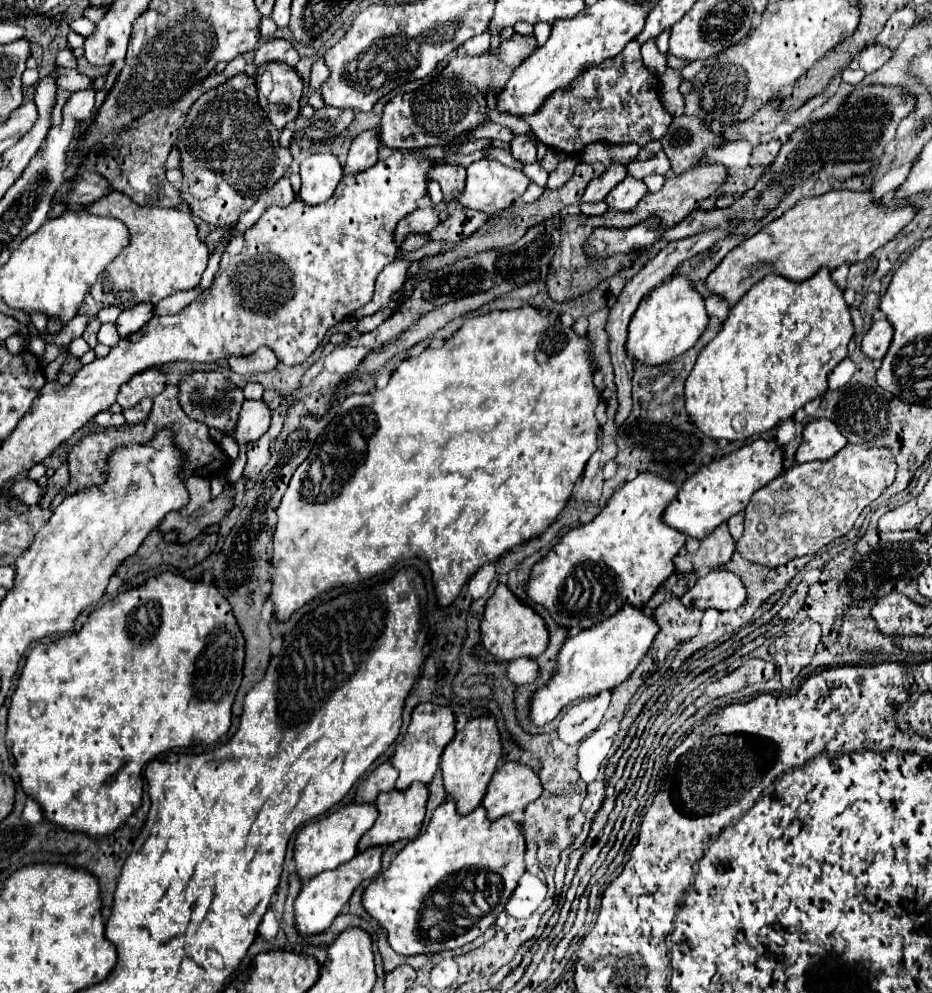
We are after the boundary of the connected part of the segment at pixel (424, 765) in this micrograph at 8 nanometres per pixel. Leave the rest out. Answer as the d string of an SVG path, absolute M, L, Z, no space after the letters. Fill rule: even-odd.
M420 703L414 707L412 711L412 721L402 737L402 741L396 745L394 755L390 757L390 763L398 769L398 781L396 781L396 789L398 791L406 791L410 787L410 783L420 781L420 783L430 783L432 777L436 775L438 767L440 767L440 753L444 751L444 745L448 745L448 741L452 741L454 737L454 715L448 707L438 707L432 703Z

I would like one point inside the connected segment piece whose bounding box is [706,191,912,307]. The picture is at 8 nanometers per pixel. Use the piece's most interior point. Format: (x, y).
(840, 227)

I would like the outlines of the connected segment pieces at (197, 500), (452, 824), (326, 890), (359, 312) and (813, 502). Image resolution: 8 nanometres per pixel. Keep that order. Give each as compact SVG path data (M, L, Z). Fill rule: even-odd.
M192 477L186 481L190 489L190 503L184 509L172 511L162 521L162 531L168 533L172 529L178 531L178 541L192 541L198 537L208 525L220 523L224 515L234 507L236 489L226 483L222 493L216 499L210 499L210 483L200 477Z
M444 801L442 805L436 807L434 815L430 817L424 833L420 833L416 839L412 839L400 853L398 857L390 863L390 867L382 873L382 879L374 879L362 893L362 907L368 911L368 915L372 919L376 919L380 923L382 929L386 929L388 933L388 943L390 947L400 953L400 955L418 955L418 953L438 953L438 951L444 951L444 949L458 949L470 941L474 941L476 937L480 937L496 919L498 915L504 911L504 905L506 901L510 899L510 895L514 893L516 885L518 885L518 879L522 877L522 873L526 871L524 867L524 851L526 851L526 843L524 843L524 835L522 831L518 829L518 823L514 823L510 817L502 817L500 821L488 821L488 817L484 817L484 809L478 807L474 809L472 813L468 815L460 815L456 811L456 805L454 801ZM434 925L440 925L440 931L430 931Z
M370 847L362 853L356 853L356 857L352 861L344 863L340 869L320 873L320 877L312 877L312 881L306 881L302 885L300 895L294 901L294 931L302 937L318 935L318 933L326 931L332 925L332 921L336 919L336 915L340 913L340 909L348 903L354 889L362 881L376 877L376 873L380 871L380 861L382 861L382 849Z
M396 257L386 269L382 269L382 273L378 275L376 279L376 291L374 291L374 297L370 303L366 303L364 307L356 309L354 313L350 313L346 317L346 321L350 319L360 319L360 317L366 317L366 315L374 315L376 311L388 307L390 303L390 297L402 287L402 283L406 281L406 273L408 273L408 267L412 265L412 261L406 261L406 259L400 259Z
M846 445L828 461L800 463L778 475L766 487L756 491L744 509L744 535L736 541L736 551L750 563L762 567L780 567L790 559L814 555L818 549L830 541L846 535L862 509L870 505L880 493L894 483L896 461L892 453L884 447L864 447L864 445Z

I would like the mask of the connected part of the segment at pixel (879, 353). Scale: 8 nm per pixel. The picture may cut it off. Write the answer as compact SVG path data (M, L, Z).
M886 319L874 321L862 339L862 351L870 359L882 359L888 345L892 343L892 325Z

